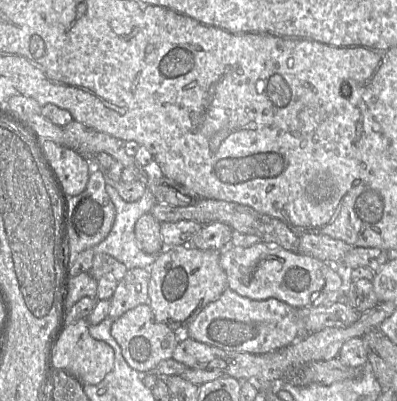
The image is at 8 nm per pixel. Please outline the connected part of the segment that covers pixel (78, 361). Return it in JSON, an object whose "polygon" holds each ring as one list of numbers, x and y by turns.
{"polygon":[[87,319,69,323,56,345,53,363,56,369,63,370,75,377,83,385,97,385,114,368,115,353,104,341,94,339,89,333]]}

